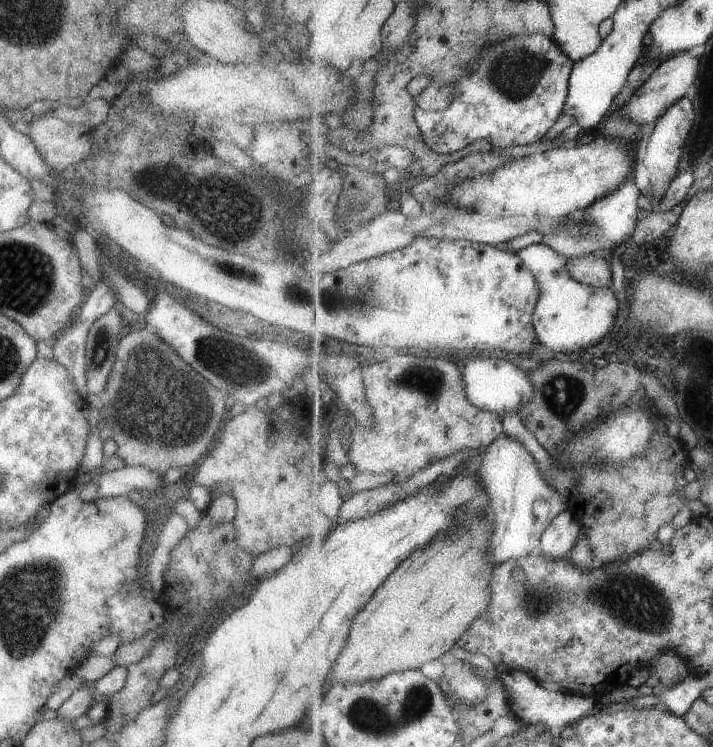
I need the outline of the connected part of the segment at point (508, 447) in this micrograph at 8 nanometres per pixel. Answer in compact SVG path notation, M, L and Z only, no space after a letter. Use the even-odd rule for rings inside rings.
M503 433L481 452L483 463L477 472L482 488L490 495L488 514L494 518L495 536L489 549L496 566L538 552L550 523L570 508L570 498L554 488L542 474L534 449L515 437Z

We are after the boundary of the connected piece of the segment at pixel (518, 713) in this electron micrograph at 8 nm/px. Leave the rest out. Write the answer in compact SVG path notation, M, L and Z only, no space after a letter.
M512 671L504 674L504 676L505 683L509 688L510 708L512 708L510 713L514 714L516 718L519 717L530 723L530 725L544 722L548 725L548 728L553 730L562 729L572 722L578 724L582 718L588 717L596 711L598 701L596 697L585 697L564 690L551 692L546 690L544 684L533 675L522 671Z

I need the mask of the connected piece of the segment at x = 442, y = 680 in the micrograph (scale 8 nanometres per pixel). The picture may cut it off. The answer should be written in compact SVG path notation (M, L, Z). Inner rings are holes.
M450 653L444 654L438 660L432 660L432 662L424 664L420 670L426 676L441 684L452 704L479 705L487 697L489 686L487 685L487 681L477 672L477 667L453 658Z

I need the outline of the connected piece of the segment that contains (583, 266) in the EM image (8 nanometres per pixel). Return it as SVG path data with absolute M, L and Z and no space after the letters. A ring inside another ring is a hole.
M593 254L569 259L568 270L580 281L596 288L613 288L614 272L611 262Z

